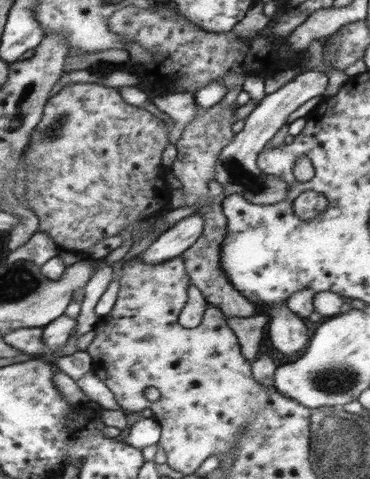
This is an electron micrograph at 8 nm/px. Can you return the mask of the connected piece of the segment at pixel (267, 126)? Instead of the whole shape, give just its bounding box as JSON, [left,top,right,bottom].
[215,69,328,204]

